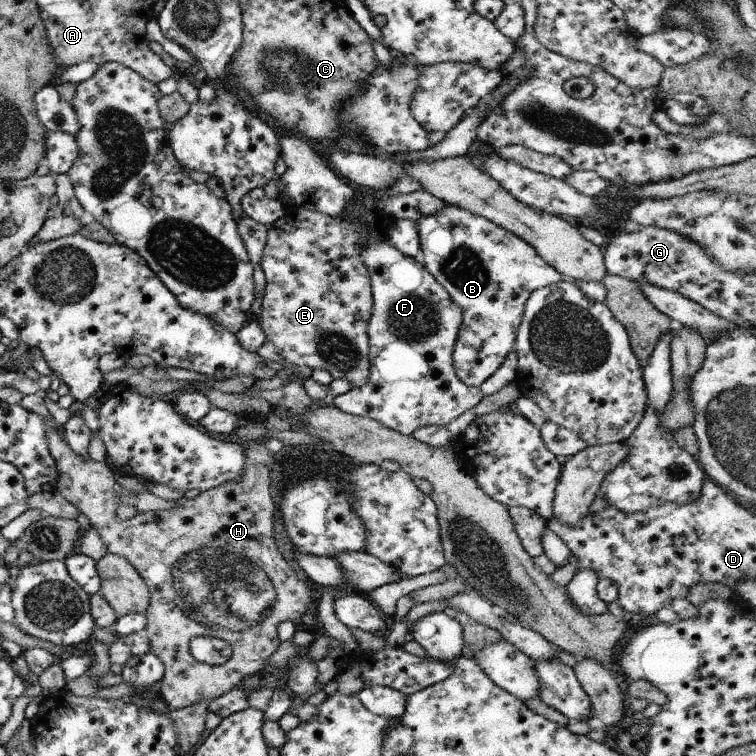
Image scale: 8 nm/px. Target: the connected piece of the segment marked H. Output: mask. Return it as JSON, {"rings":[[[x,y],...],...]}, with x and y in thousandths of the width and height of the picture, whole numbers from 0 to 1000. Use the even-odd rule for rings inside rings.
{"rings":[[[58,552],[58,563],[61,563],[61,585],[63,585],[63,595],[74,611],[78,626],[75,651],[78,651],[89,663],[95,665],[106,679],[114,681],[114,685],[119,688],[119,694],[130,701],[135,717],[140,720],[140,729],[167,738],[167,741],[177,749],[177,753],[185,759],[185,763],[196,775],[198,798],[196,804],[193,804],[192,815],[194,825],[190,833],[193,841],[196,841],[198,861],[208,870],[212,870],[216,877],[216,897],[212,903],[210,917],[212,923],[220,929],[221,935],[225,939],[235,939],[235,937],[246,937],[246,934],[254,934],[254,931],[267,929],[267,926],[272,926],[272,929],[278,930],[280,926],[286,926],[288,921],[294,921],[294,918],[299,918],[299,915],[310,911],[310,907],[313,907],[315,902],[321,899],[325,894],[340,892],[345,885],[351,884],[352,873],[360,869],[360,865],[362,865],[372,853],[368,844],[368,827],[377,821],[385,821],[388,824],[397,821],[410,803],[410,799],[413,799],[411,783],[407,779],[405,767],[401,769],[394,765],[394,759],[389,757],[386,749],[384,749],[385,746],[381,746],[381,743],[376,741],[376,737],[370,733],[364,720],[362,696],[360,696],[360,693],[362,693],[362,688],[369,681],[365,676],[365,669],[362,669],[361,657],[364,653],[357,639],[357,624],[360,624],[360,619],[368,608],[362,604],[365,601],[360,598],[360,595],[352,593],[353,582],[336,582],[336,585],[324,594],[324,616],[323,624],[320,624],[320,630],[317,630],[317,635],[310,635],[310,638],[294,640],[294,643],[276,647],[275,649],[267,649],[266,655],[254,659],[254,661],[243,660],[242,663],[237,663],[235,669],[230,669],[230,672],[225,672],[225,675],[194,676],[181,679],[168,688],[155,688],[153,675],[156,675],[160,665],[155,664],[153,627],[149,626],[143,612],[140,610],[127,611],[120,606],[111,608],[108,603],[103,603],[103,601],[101,601],[101,598],[90,589],[90,585],[86,582],[86,575],[79,574],[77,563],[74,563],[66,553]],[[262,841],[291,844],[291,847],[296,847],[296,849],[304,852],[304,854],[307,854],[307,868],[304,868],[304,873],[296,876],[294,880],[283,881],[258,873],[257,868],[251,864],[251,849]]]}

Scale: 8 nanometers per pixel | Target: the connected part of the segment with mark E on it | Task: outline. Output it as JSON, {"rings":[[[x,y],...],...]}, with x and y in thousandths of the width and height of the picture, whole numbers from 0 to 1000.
{"rings":[[[382,272],[378,275],[376,286],[370,286],[370,288],[368,288],[365,294],[360,294],[360,296],[352,298],[352,302],[354,302],[354,304],[352,304],[352,325],[349,325],[347,344],[344,345],[347,357],[352,365],[352,382],[341,427],[352,443],[352,451],[362,455],[368,462],[368,468],[370,468],[381,481],[388,481],[393,485],[405,484],[410,488],[431,489],[439,496],[442,503],[447,500],[460,503],[466,511],[478,513],[491,495],[489,474],[487,474],[489,458],[487,426],[492,415],[493,390],[487,357],[484,357],[484,352],[481,352],[481,347],[479,347],[479,341],[476,341],[476,333],[479,333],[479,328],[481,328],[481,308],[475,307],[471,310],[472,304],[468,304],[466,299],[463,299],[463,294],[466,294],[463,288],[458,288],[458,294],[455,294],[455,291],[447,291],[447,288],[439,288],[439,286],[431,286],[431,283],[423,283],[423,280],[413,280],[406,275]]]}

